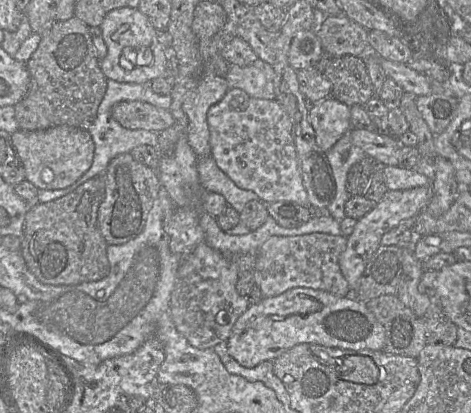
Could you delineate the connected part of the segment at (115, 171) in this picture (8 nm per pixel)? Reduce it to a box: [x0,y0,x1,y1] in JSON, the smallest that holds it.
[98,153,162,245]

